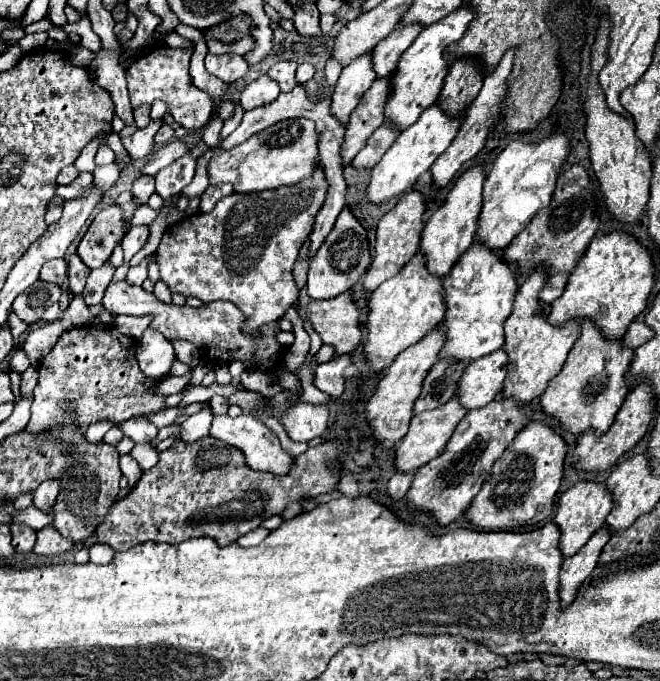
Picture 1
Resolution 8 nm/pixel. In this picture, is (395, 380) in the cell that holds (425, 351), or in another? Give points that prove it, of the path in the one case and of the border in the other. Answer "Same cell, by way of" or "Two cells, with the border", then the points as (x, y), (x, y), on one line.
Same cell, by way of (397, 372)

